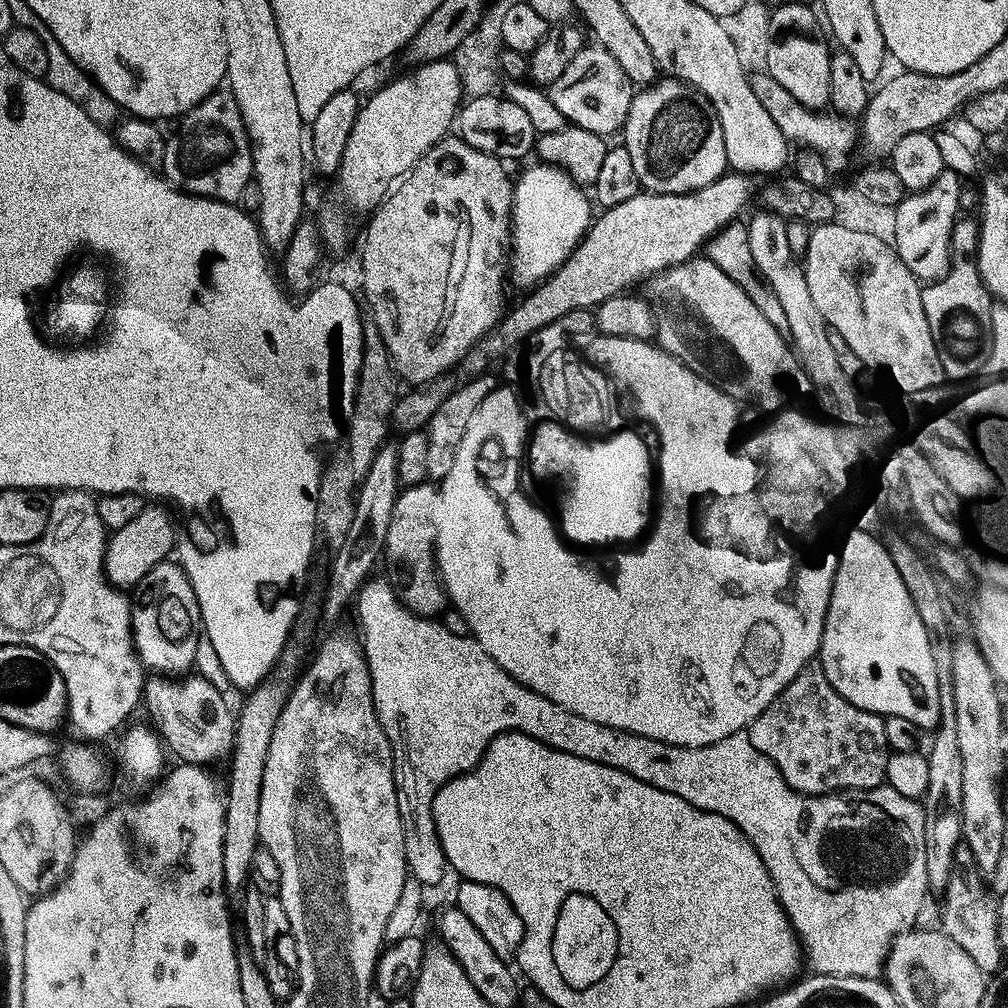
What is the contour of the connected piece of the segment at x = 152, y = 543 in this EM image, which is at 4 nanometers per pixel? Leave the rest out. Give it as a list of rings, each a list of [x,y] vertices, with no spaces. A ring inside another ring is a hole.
[[[145,506],[132,522],[109,535],[108,546],[104,551],[104,574],[109,584],[121,590],[131,589],[139,584],[146,573],[154,570],[154,566],[173,555],[178,528],[171,515],[173,513],[167,507]]]

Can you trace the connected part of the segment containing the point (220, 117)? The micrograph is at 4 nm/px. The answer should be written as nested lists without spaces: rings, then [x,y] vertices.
[[[217,90],[208,95],[198,106],[194,106],[179,117],[176,133],[167,137],[165,160],[162,175],[168,183],[191,196],[209,196],[212,200],[221,200],[224,204],[236,204],[242,200],[242,190],[246,182],[253,179],[251,142],[247,128],[239,112],[235,98],[228,90]]]

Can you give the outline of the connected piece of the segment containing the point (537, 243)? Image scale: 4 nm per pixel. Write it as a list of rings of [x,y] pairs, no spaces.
[[[535,162],[536,164],[528,167],[519,178],[515,179],[513,185],[513,194],[512,194],[512,214],[511,214],[511,222],[512,222],[512,238],[510,241],[510,276],[511,279],[514,278],[515,282],[522,288],[523,290],[530,290],[540,284],[541,281],[547,279],[551,276],[557,268],[560,268],[561,265],[564,264],[566,257],[569,256],[576,248],[583,237],[584,234],[591,227],[591,222],[594,218],[594,211],[592,212],[590,206],[592,207],[591,199],[589,195],[587,196],[583,193],[583,187],[576,183],[576,181],[569,175],[568,172],[562,171],[561,168],[555,167],[553,164],[545,164],[543,162]]]

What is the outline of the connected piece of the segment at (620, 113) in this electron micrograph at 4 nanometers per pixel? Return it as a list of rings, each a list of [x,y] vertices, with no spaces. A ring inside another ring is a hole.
[[[585,46],[578,54],[574,54],[570,66],[566,66],[566,71],[547,89],[547,94],[554,102],[554,106],[558,106],[558,110],[564,112],[564,119],[569,125],[608,138],[611,137],[611,132],[619,133],[623,129],[634,95],[634,85],[626,78],[622,66],[618,66],[618,62],[614,62],[614,57],[604,48]]]

